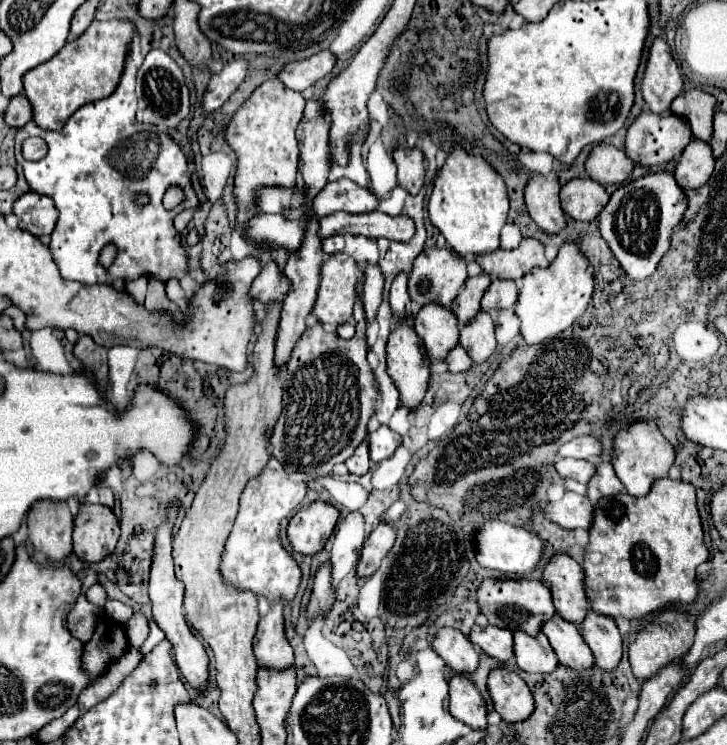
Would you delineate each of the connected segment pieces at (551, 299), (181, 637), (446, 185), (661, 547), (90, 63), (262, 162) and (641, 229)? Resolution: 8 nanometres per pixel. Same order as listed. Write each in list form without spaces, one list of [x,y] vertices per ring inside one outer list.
[[[571,242],[563,244],[559,248],[555,262],[549,268],[533,268],[529,274],[523,276],[523,288],[519,290],[519,298],[515,304],[515,314],[521,320],[521,336],[525,338],[527,344],[539,344],[545,338],[557,336],[565,328],[573,326],[573,322],[587,310],[591,294],[593,294],[593,274],[589,272],[587,258],[581,254],[581,250],[577,250],[575,244]]]
[[[177,504],[169,510],[169,520],[167,524],[161,524],[157,530],[157,546],[155,546],[155,556],[153,556],[153,566],[151,566],[151,582],[149,582],[149,598],[153,602],[153,616],[159,628],[165,632],[167,640],[173,644],[173,656],[175,662],[179,664],[181,674],[189,682],[191,688],[203,690],[209,680],[209,656],[203,648],[203,644],[193,636],[191,628],[185,622],[183,616],[183,584],[175,578],[173,572],[173,560],[171,560],[171,528],[177,516]]]
[[[457,146],[437,172],[427,210],[431,224],[445,236],[459,258],[479,256],[499,248],[499,232],[509,212],[507,188],[503,178],[483,158],[469,156]]]
[[[661,478],[653,484],[645,498],[633,498],[629,494],[617,494],[603,498],[595,504],[595,518],[589,530],[591,542],[585,550],[585,588],[591,600],[591,608],[597,614],[609,618],[641,620],[651,612],[663,610],[669,604],[693,604],[699,594],[697,568],[709,560],[709,550],[703,542],[703,528],[697,510],[695,488],[687,482],[675,482]]]
[[[95,20],[79,38],[67,42],[59,54],[29,70],[23,78],[25,96],[33,108],[33,122],[45,130],[61,130],[67,118],[83,104],[107,98],[123,74],[127,44],[133,28],[129,22]]]
[[[279,80],[263,82],[251,98],[233,114],[227,126],[225,140],[237,152],[237,174],[235,174],[235,198],[239,208],[251,216],[259,214],[253,200],[253,188],[257,186],[295,186],[299,144],[295,130],[303,116],[305,96],[289,90]]]
[[[669,172],[647,174],[635,182],[619,186],[611,194],[609,204],[599,214],[599,230],[631,280],[645,280],[657,270],[657,264],[671,246],[671,232],[681,224],[685,210],[685,192]]]

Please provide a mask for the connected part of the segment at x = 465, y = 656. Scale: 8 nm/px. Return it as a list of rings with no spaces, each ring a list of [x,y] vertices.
[[[441,630],[433,642],[435,652],[447,662],[447,666],[457,674],[471,674],[479,666],[479,652],[473,648],[471,640],[459,630]]]

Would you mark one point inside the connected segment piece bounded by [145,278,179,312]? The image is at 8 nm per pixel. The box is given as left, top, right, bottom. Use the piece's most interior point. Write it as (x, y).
(156, 298)

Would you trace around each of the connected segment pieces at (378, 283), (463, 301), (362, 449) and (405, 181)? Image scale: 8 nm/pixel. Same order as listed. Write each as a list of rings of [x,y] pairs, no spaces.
[[[367,266],[365,268],[365,284],[363,284],[363,306],[367,314],[367,322],[373,322],[377,316],[377,308],[381,304],[381,294],[383,294],[383,274],[379,266]]]
[[[487,274],[469,278],[465,282],[461,294],[451,304],[451,310],[455,312],[455,316],[457,316],[457,320],[461,324],[467,324],[467,322],[471,322],[477,316],[477,312],[481,310],[479,302],[481,302],[481,298],[483,298],[483,294],[485,294],[489,284],[491,284],[491,280],[489,280]]]
[[[361,442],[359,448],[355,450],[355,454],[345,464],[347,464],[347,468],[349,468],[351,474],[357,474],[357,476],[367,474],[369,466],[371,466],[371,460],[369,460],[369,444],[367,442]]]
[[[397,148],[393,152],[393,160],[397,164],[397,178],[399,184],[409,194],[419,194],[425,182],[425,166],[423,166],[423,152],[419,148]]]

